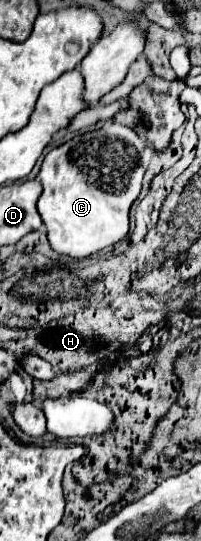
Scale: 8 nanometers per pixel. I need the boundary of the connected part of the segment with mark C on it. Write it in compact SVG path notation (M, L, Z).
M107 122L101 130L77 134L45 156L39 170L43 194L37 208L55 252L85 258L127 236L129 208L141 192L141 178L147 168L143 152L145 142L137 132Z

